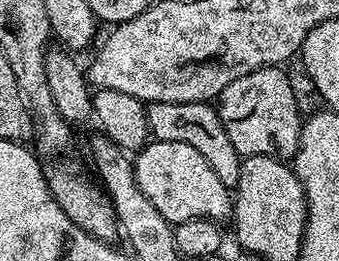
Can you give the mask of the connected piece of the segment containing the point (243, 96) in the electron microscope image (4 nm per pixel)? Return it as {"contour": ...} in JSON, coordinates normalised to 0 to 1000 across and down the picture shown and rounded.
{"contour":[[[796,253],[788,261],[755,261],[749,276],[732,276],[714,291],[699,287],[690,307],[655,345],[646,379],[637,387],[634,425],[658,467],[658,498],[670,498],[670,529],[681,529],[681,559],[693,559],[693,575],[714,605],[729,598],[811,598],[820,613],[853,621],[861,617],[864,598],[876,586],[882,513],[888,510],[888,483],[894,471],[894,429],[885,429],[885,421],[876,418],[876,368],[864,356],[861,314],[853,310],[829,272],[832,264],[826,257]]]}

